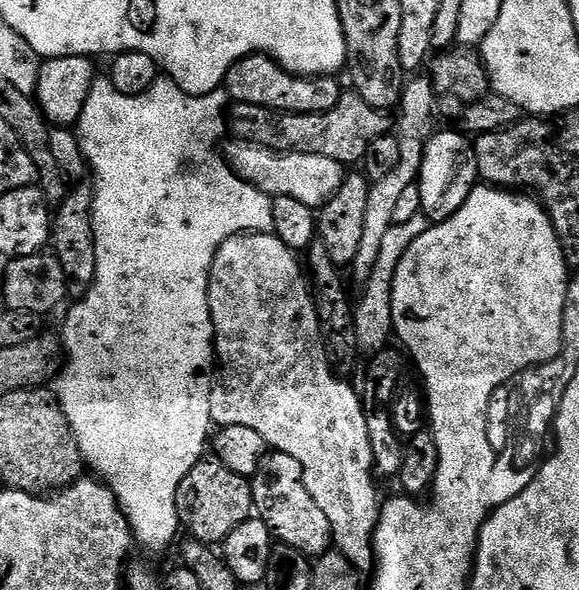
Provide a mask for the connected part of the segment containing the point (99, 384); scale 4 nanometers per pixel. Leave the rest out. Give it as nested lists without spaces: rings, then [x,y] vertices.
[[[169,76],[159,77],[148,92],[140,96],[124,96],[116,92],[109,77],[95,77],[92,92],[84,102],[84,112],[76,127],[78,146],[84,157],[90,161],[94,169],[94,239],[96,240],[96,276],[89,290],[85,291],[83,302],[78,302],[66,314],[66,323],[62,326],[61,345],[66,350],[66,367],[56,374],[58,383],[53,393],[56,401],[76,440],[80,444],[80,452],[95,475],[105,482],[106,487],[114,493],[123,516],[128,520],[135,543],[146,550],[166,550],[180,534],[178,509],[176,508],[176,492],[180,488],[180,480],[196,468],[208,450],[212,438],[212,392],[216,381],[216,355],[214,353],[214,325],[208,304],[208,284],[212,260],[220,248],[232,236],[237,234],[268,234],[273,231],[273,201],[269,194],[260,192],[252,184],[248,184],[231,168],[229,161],[218,151],[218,141],[228,130],[228,122],[224,115],[228,110],[228,95],[225,89],[213,90],[197,98],[184,91]]]

